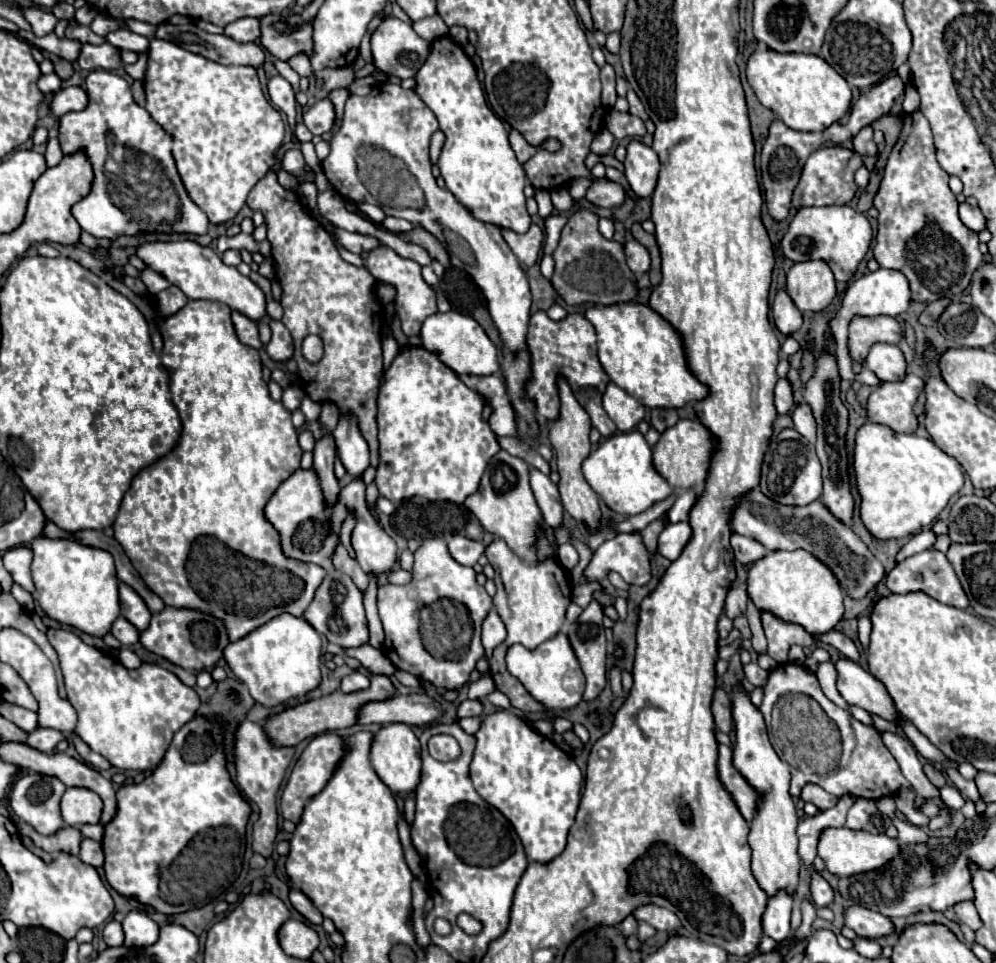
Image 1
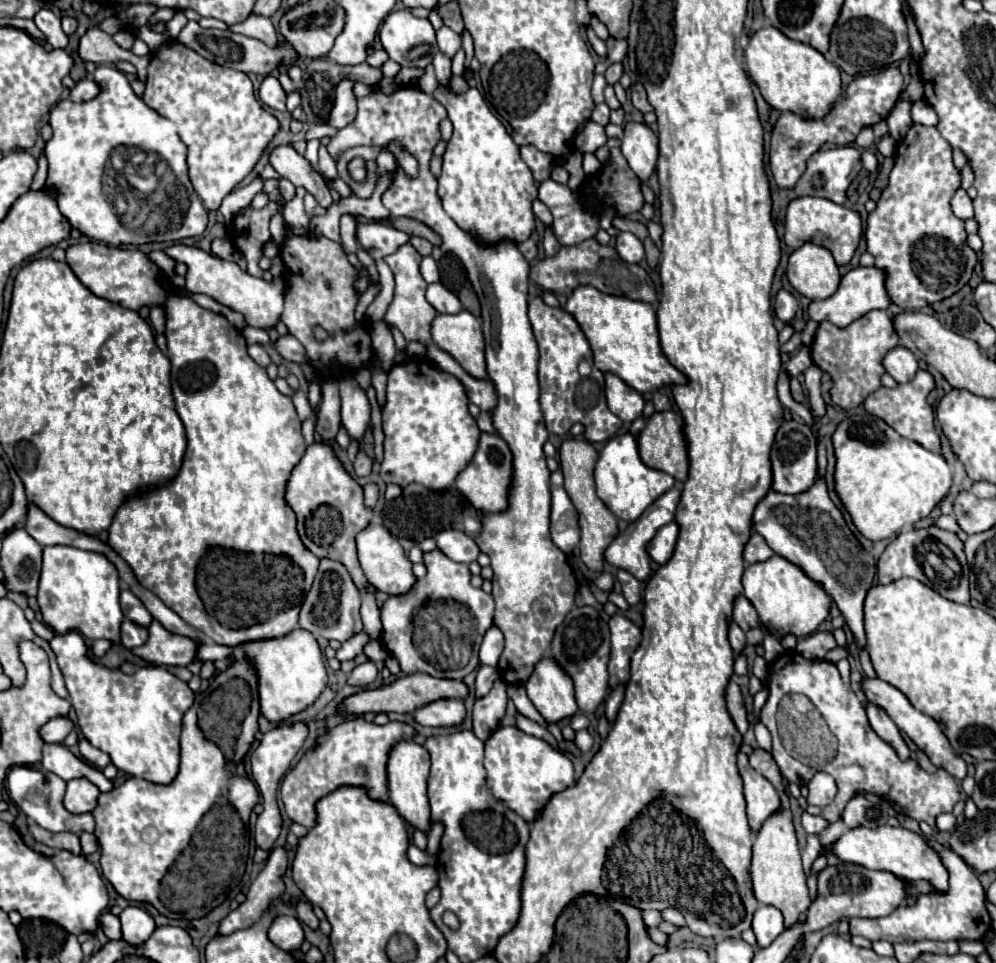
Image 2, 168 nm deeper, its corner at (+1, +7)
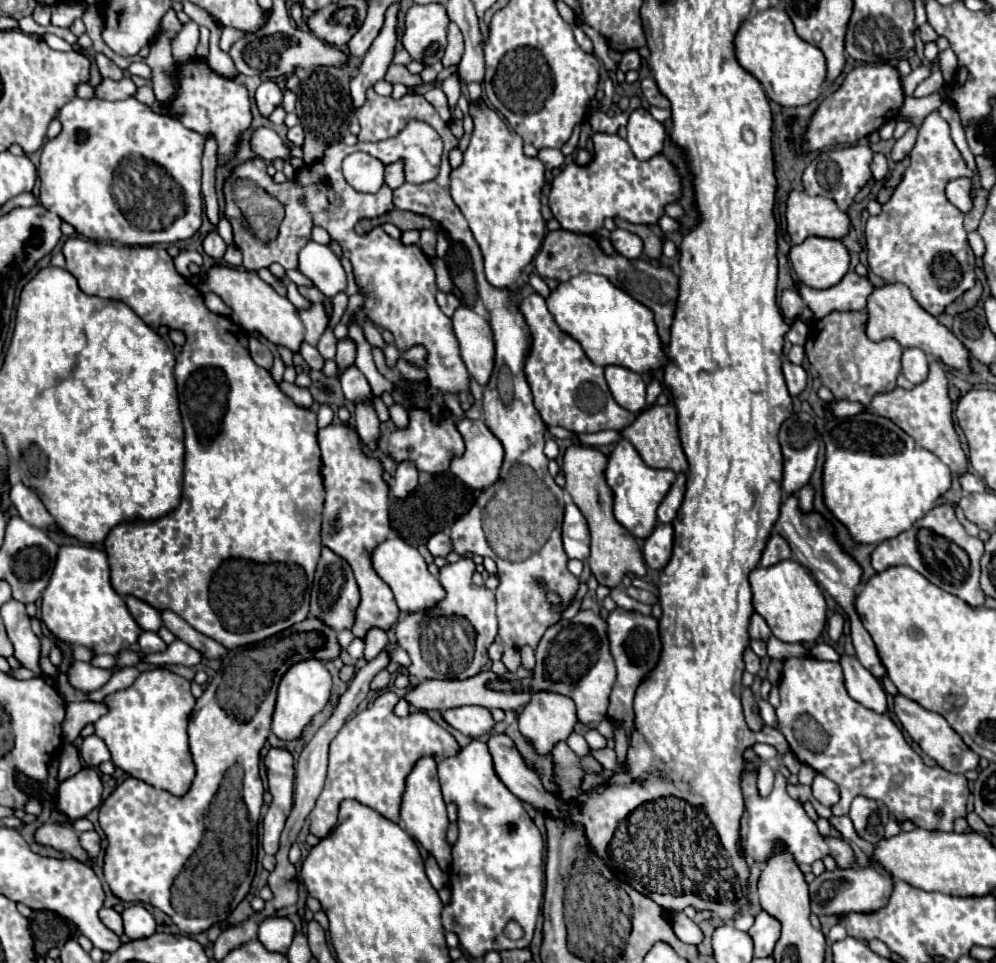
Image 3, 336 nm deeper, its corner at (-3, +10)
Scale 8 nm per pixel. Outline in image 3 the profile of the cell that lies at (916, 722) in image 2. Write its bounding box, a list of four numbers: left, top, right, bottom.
[894,694,980,774]

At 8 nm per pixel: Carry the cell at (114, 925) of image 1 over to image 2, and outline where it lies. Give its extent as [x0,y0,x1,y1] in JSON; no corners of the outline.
[100,913,122,939]

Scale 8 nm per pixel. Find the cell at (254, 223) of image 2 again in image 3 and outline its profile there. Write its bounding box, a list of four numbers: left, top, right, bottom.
[223,142,470,392]

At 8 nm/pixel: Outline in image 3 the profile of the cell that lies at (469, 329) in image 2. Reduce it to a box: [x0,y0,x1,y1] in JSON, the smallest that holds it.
[452,306,494,386]

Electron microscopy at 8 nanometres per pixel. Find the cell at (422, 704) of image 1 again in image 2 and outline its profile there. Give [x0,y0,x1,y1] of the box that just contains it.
[410,699,466,727]

